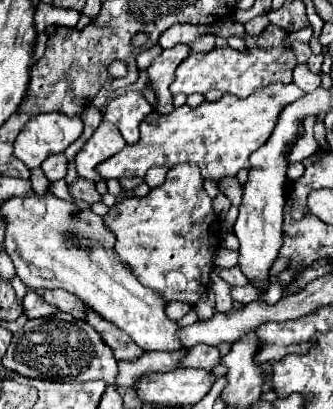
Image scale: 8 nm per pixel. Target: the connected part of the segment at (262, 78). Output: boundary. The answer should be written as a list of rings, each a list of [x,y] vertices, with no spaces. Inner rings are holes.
[[[267,25],[259,37],[247,35],[245,43],[251,53],[239,53],[231,47],[215,47],[209,53],[193,53],[175,71],[175,81],[171,83],[171,95],[177,93],[207,93],[211,89],[219,89],[223,93],[233,93],[237,97],[249,97],[251,93],[265,89],[273,83],[291,83],[291,75],[295,69],[295,55],[291,49],[283,47],[283,37],[287,33],[277,29],[275,25]]]

